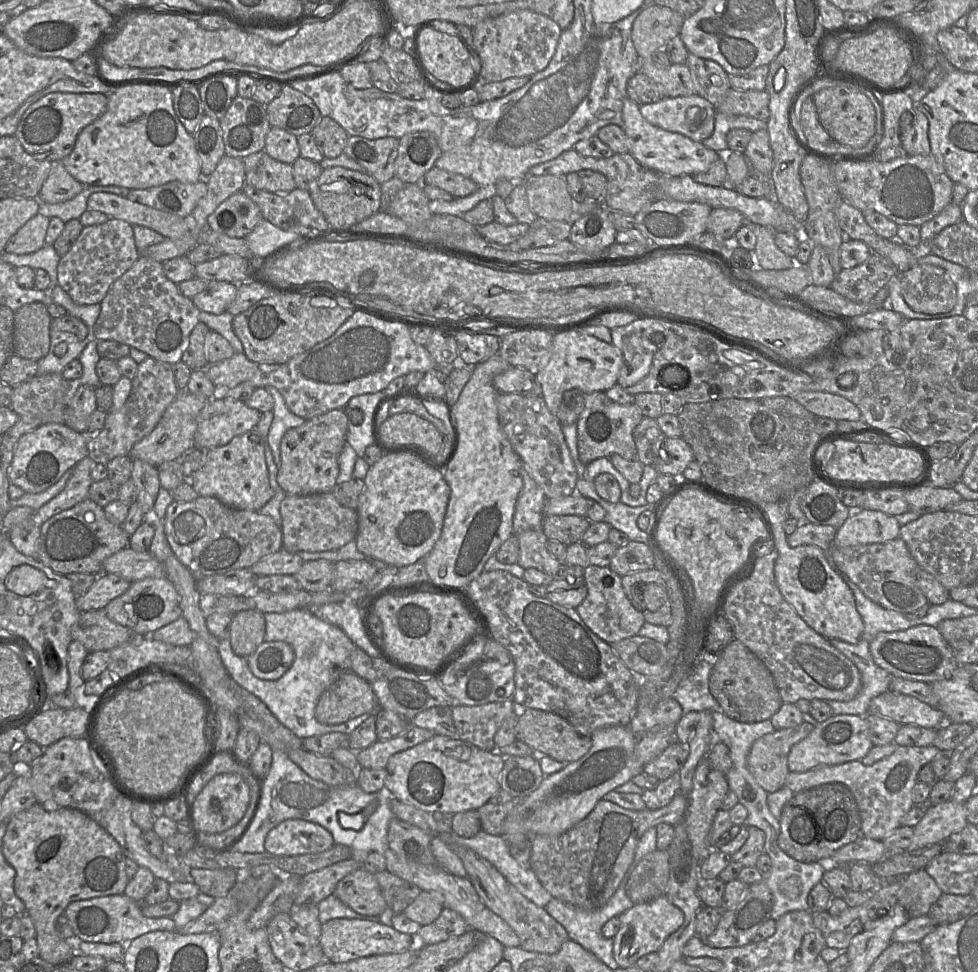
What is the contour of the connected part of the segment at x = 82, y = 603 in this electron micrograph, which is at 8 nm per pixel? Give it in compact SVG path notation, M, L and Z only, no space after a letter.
M101 573L88 591L76 598L76 607L80 612L103 610L110 601L125 593L130 584L117 575Z

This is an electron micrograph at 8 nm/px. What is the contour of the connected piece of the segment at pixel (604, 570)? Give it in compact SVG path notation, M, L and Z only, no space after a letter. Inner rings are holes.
M595 565L586 567L583 577L587 596L576 611L590 630L608 644L637 635L646 621L643 614L636 610L627 599L621 577L609 567Z

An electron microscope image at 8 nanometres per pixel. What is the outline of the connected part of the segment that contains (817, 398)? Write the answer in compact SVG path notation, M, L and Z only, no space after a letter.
M803 391L791 397L816 416L835 420L857 421L861 419L859 408L838 394L823 391Z

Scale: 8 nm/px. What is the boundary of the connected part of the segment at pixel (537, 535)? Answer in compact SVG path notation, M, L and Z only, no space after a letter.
M525 530L513 535L519 542L517 563L523 569L535 568L551 576L557 576L560 562L547 551L548 538L543 530Z

